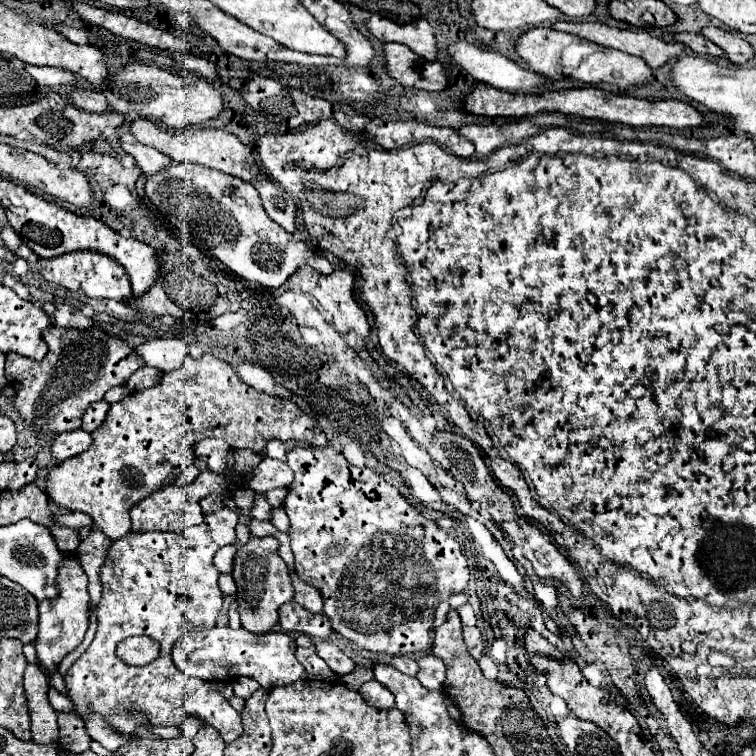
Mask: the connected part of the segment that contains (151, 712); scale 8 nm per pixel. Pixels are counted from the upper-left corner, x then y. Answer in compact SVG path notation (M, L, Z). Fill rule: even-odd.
M224 506L220 512L212 512L212 514L204 516L204 522L202 522L202 524L198 524L198 526L194 526L194 528L188 528L188 530L184 530L184 532L144 532L144 534L132 534L132 532L130 532L130 534L126 534L124 538L116 540L116 542L110 546L110 550L108 550L108 554L106 554L106 560L104 560L104 566L100 568L102 600L100 600L100 604L98 604L98 630L96 630L96 638L92 640L90 648L74 662L72 668L64 674L64 684L66 684L66 690L68 690L68 698L72 700L74 710L76 710L76 714L78 714L80 718L88 720L90 714L98 714L98 716L100 716L110 728L114 728L120 736L130 736L130 738L136 738L136 730L138 730L140 726L144 726L144 728L158 728L158 726L180 726L180 724L182 724L184 714L186 714L186 712L184 712L184 696L186 696L186 682L188 682L188 678L186 678L178 668L174 668L174 662L172 662L172 658L170 658L170 648L172 648L172 644L174 644L180 636L192 632L192 630L208 630L208 628L212 628L212 626L216 624L216 616L220 614L224 600L222 600L222 590L220 590L220 586L218 586L218 576L220 576L220 572L218 572L218 568L214 566L214 554L216 554L216 550L220 550L222 546L232 544L232 542L236 540L236 532L234 532L234 526L236 526L236 524L238 524L238 514L236 514L232 508L226 508L226 506ZM128 636L150 636L150 638L156 638L156 640L160 642L160 654L158 654L158 658L152 660L152 662L146 664L146 666L128 666L128 664L124 664L124 662L116 656L116 644L118 644L120 640L128 638Z

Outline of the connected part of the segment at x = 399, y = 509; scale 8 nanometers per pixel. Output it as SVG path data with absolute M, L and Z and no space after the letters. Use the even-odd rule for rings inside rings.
M296 446L288 452L288 466L294 470L294 482L288 486L284 510L290 518L290 544L296 558L294 570L304 582L320 588L324 614L330 616L334 632L364 650L388 656L404 656L430 648L438 604L454 592L468 588L470 570L458 542L434 520L408 504L386 476L348 464L342 452L332 446Z

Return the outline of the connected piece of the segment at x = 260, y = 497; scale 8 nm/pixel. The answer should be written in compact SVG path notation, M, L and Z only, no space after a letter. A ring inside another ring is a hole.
M256 492L254 494L254 506L250 510L250 518L264 520L264 522L270 522L272 520L272 506L266 500L266 494L262 494L262 492Z

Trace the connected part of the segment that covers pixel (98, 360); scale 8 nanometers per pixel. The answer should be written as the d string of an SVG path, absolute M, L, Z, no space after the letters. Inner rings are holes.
M50 326L44 330L44 340L48 344L48 354L42 362L18 354L6 356L6 380L18 390L14 398L16 410L28 424L42 432L58 434L80 428L84 410L92 402L102 400L112 386L126 384L130 374L144 364L128 342L106 334L100 326L92 326L90 330Z

